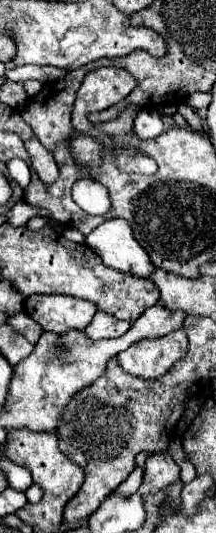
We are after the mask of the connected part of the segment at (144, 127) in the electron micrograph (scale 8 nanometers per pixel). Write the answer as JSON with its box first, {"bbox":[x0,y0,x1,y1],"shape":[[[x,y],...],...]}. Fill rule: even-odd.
{"bbox":[133,109,163,141],"shape":[[[141,109],[135,117],[135,125],[133,125],[133,135],[139,141],[147,141],[147,139],[155,139],[157,135],[163,133],[163,121],[161,115],[155,109]]]}

